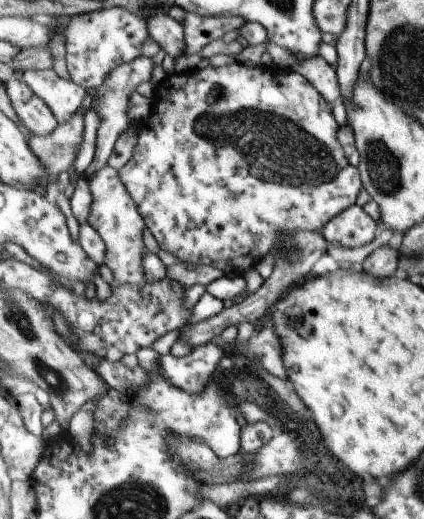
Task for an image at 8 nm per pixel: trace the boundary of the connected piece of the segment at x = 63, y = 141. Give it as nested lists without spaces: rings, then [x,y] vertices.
[[[87,110],[75,114],[67,123],[60,123],[59,127],[48,136],[32,135],[29,138],[32,150],[36,156],[51,170],[51,178],[42,186],[56,182],[60,172],[68,170],[75,160],[85,135],[85,114]]]

